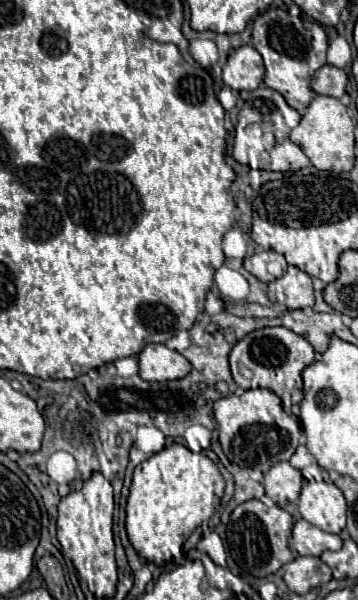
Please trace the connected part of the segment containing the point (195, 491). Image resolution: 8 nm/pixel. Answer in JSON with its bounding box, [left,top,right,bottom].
[127,443,225,567]

